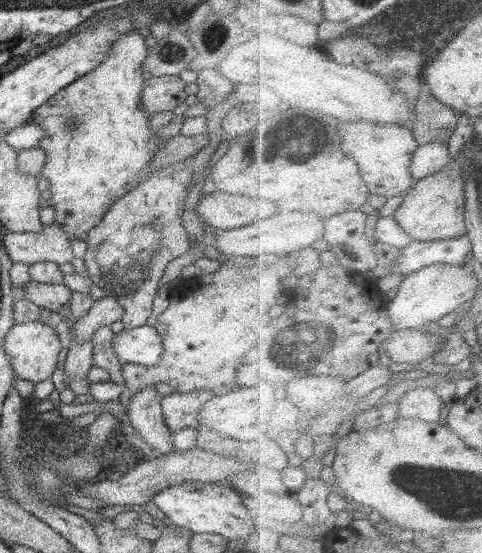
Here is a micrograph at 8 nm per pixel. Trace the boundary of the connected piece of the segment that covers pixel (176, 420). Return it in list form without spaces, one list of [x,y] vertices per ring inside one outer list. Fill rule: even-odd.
[[[171,393],[161,401],[162,414],[166,426],[172,430],[195,428],[198,426],[196,410],[188,412],[188,394]]]

